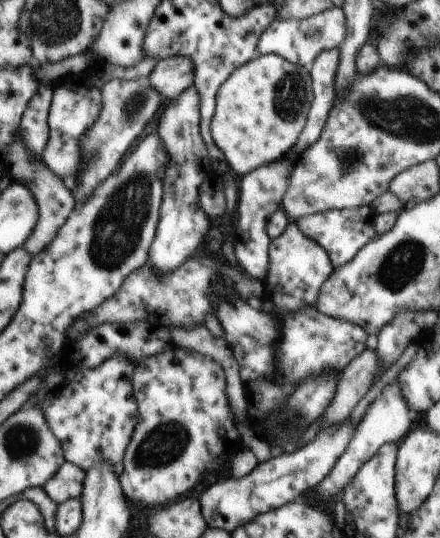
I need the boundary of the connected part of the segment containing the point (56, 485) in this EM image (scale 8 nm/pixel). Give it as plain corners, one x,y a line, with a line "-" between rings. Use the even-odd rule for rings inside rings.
65,462
64,466
57,472
57,475
43,485
48,497
57,504
64,504
65,501
79,498
84,491
86,473
81,466

